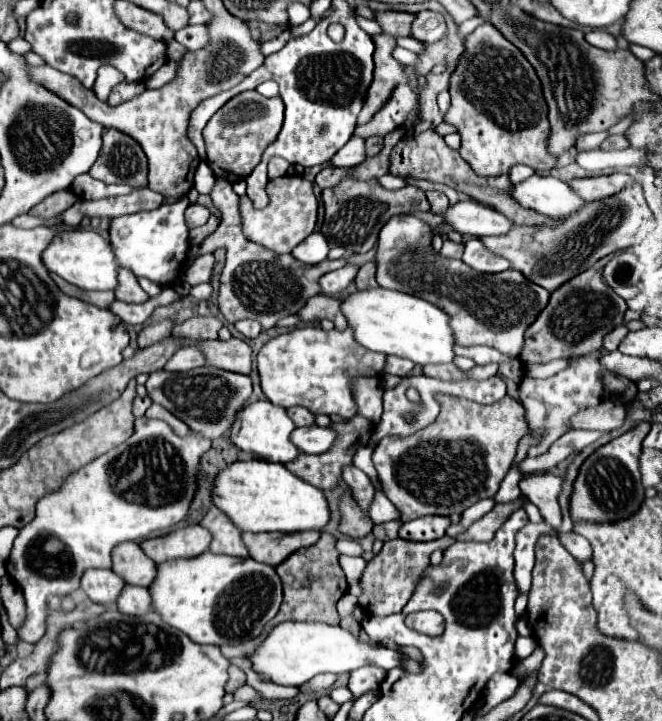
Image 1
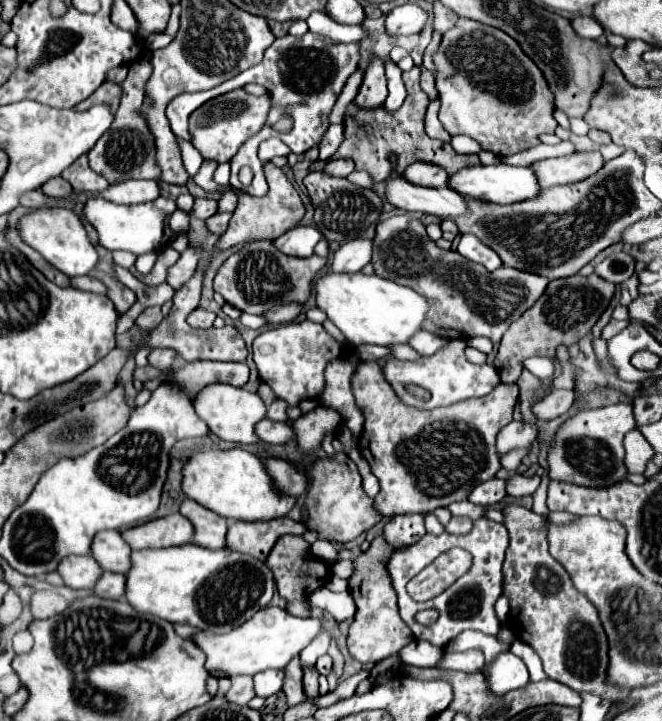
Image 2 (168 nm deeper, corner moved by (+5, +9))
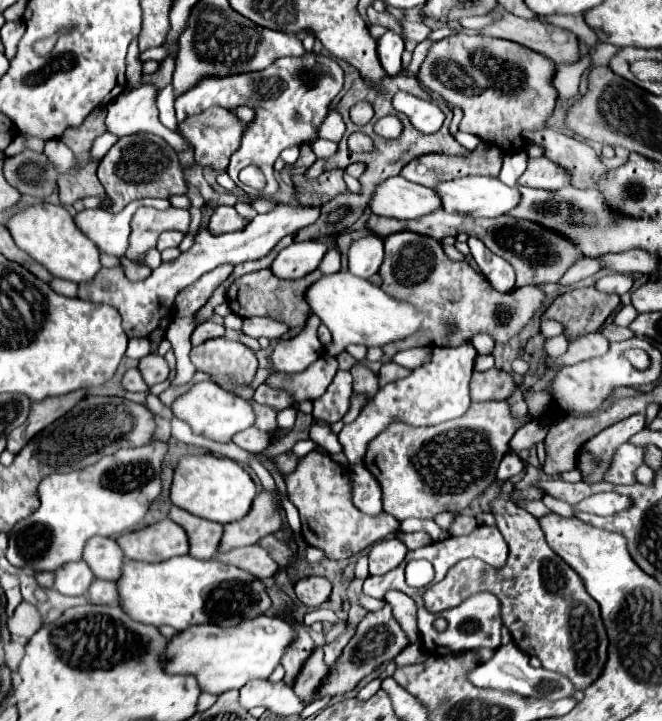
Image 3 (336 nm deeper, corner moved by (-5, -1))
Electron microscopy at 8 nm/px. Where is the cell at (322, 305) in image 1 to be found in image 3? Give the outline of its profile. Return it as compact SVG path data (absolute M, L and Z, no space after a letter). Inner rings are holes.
M244 318L240 334L252 336L252 338L266 336L270 340L276 340L276 338L280 338L288 330L290 330L288 326L282 326L282 322L274 322L270 318Z

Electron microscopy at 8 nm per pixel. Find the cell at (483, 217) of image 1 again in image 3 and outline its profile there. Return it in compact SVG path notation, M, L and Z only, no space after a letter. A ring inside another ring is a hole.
M394 176L378 184L368 204L368 210L372 210L372 214L400 220L418 218L438 208L440 202L432 188L408 182L402 176Z

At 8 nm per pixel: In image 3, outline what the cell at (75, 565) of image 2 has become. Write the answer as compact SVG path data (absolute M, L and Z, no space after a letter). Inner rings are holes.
M78 560L56 570L54 588L64 596L84 596L92 580L94 580L94 574L90 574L90 568L86 566L86 562Z

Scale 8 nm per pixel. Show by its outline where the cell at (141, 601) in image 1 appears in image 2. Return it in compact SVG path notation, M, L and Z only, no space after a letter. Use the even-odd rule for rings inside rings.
M104 572L100 578L100 584L96 584L94 594L106 600L120 600L126 594L126 576L124 574L114 574L114 572Z

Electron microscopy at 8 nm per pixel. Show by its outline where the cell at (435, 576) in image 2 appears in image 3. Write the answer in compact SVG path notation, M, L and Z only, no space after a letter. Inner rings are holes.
M504 482L500 494L490 502L496 526L510 550L508 562L502 568L492 568L482 560L460 560L448 570L442 582L428 586L424 604L430 612L442 612L458 606L472 594L494 594L500 600L500 616L514 644L524 654L534 654L542 662L542 668L570 678L582 690L602 674L608 658L608 638L600 618L600 606L586 592L582 578L550 550L538 520L514 502L512 490L512 484Z

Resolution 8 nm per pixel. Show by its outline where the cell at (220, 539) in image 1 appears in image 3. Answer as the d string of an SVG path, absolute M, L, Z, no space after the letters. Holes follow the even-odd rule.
M176 506L170 508L168 518L186 530L190 556L200 558L200 560L210 560L218 554L218 542L222 538L222 524L198 518Z

